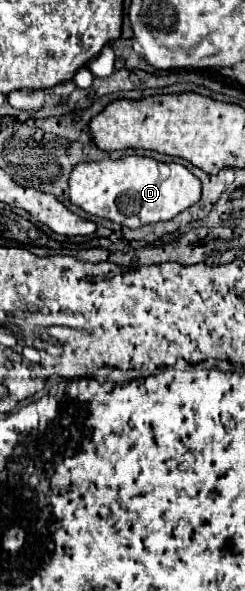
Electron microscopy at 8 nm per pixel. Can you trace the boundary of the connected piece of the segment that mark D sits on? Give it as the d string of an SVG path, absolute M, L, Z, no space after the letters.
M150 156L82 162L70 174L70 200L88 214L108 218L128 228L170 220L200 200L200 180L182 164L158 162Z

